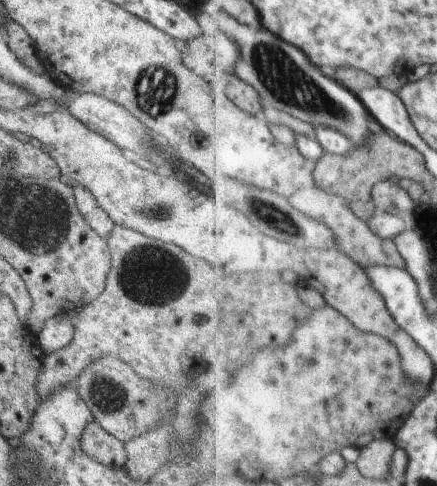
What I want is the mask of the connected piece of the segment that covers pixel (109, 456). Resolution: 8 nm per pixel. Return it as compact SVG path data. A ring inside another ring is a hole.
M99 423L87 424L80 434L81 450L105 466L122 467L126 461L123 445L120 440L111 436L100 427Z

